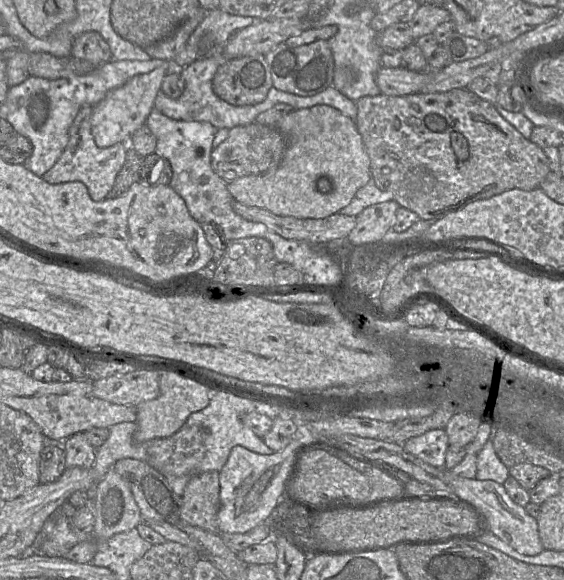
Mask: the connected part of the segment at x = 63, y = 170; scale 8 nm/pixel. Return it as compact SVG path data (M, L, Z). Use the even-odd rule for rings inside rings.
M83 106L77 113L69 130L69 140L56 163L42 176L49 184L70 181L82 182L93 201L106 199L114 186L115 179L125 162L128 143L119 142L107 148L99 148L91 132L93 107Z

